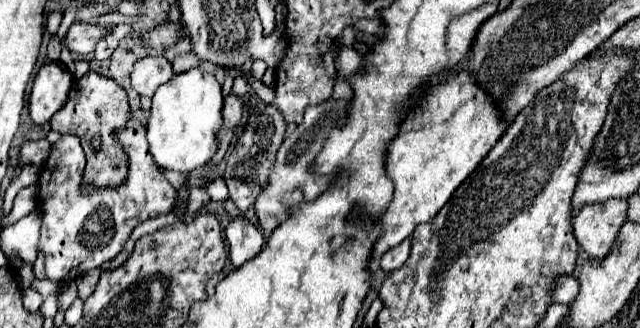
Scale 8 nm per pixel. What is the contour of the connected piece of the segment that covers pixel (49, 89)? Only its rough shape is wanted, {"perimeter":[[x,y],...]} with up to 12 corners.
{"perimeter":[[51,61],[35,77],[29,115],[47,123],[63,107],[73,77]]}

